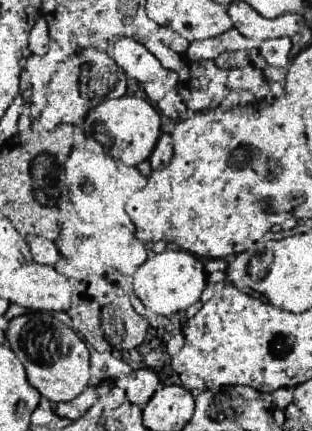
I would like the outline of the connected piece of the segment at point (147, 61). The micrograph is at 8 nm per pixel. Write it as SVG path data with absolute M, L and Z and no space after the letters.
M123 36L123 40L113 44L111 58L115 64L119 64L119 68L125 70L129 78L135 78L143 84L149 80L159 80L165 88L173 88L177 84L177 72L163 68L141 42L129 36Z

